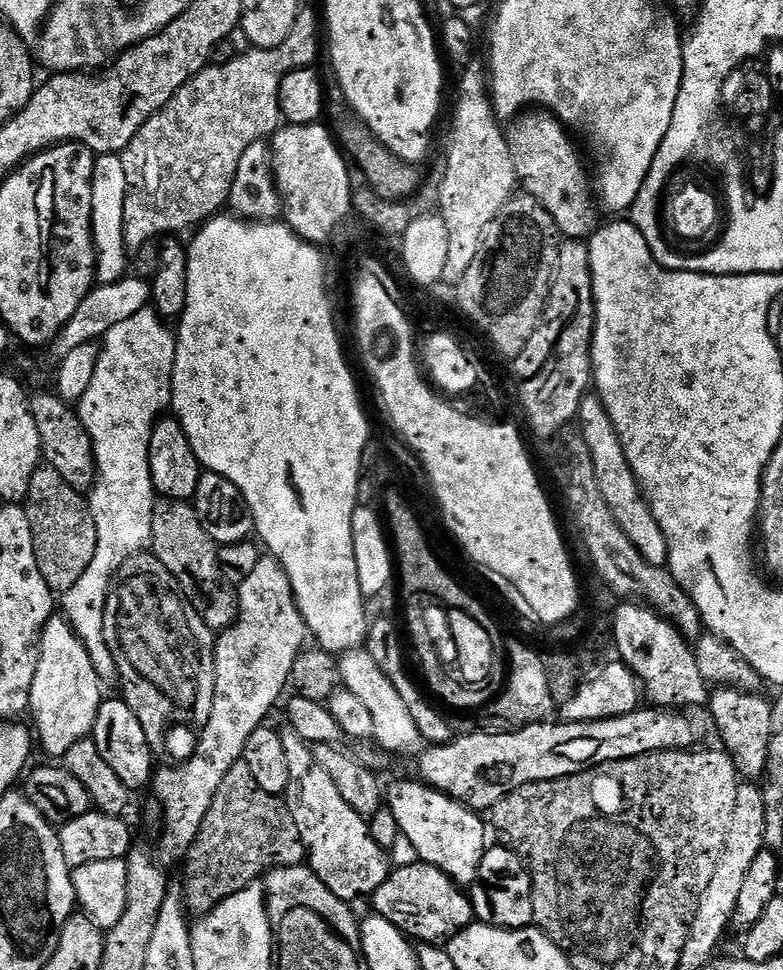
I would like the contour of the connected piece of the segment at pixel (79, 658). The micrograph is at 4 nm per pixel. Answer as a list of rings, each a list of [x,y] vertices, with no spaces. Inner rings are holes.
[[[53,615],[40,636],[38,670],[28,695],[30,717],[36,723],[34,736],[38,748],[48,756],[63,758],[74,742],[91,737],[102,703],[102,682],[93,670],[84,644],[76,637],[63,615]]]

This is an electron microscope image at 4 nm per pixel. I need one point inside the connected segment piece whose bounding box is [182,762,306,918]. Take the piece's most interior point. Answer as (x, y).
(246, 833)

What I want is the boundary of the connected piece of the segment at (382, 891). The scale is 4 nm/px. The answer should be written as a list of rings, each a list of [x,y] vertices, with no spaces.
[[[417,862],[389,871],[386,882],[372,893],[370,903],[376,907],[375,915],[393,924],[405,937],[420,944],[440,946],[473,923],[472,901],[459,891],[463,892],[440,868]]]

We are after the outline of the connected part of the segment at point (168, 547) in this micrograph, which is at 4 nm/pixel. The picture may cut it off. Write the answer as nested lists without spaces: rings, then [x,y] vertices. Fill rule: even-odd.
[[[164,500],[157,503],[152,509],[152,543],[151,555],[176,580],[176,586],[180,589],[185,600],[193,608],[202,609],[204,623],[219,634],[231,625],[238,615],[238,600],[232,596],[223,580],[220,578],[220,567],[216,550],[218,545],[202,530],[202,524],[198,522],[196,509],[191,503],[183,500]],[[204,596],[208,599],[208,605],[203,608]]]

